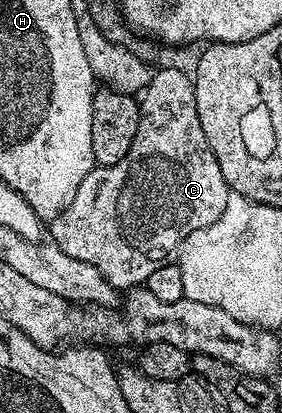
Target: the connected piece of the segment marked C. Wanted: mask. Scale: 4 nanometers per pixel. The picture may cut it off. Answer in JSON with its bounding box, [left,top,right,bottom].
[47,69,230,291]

